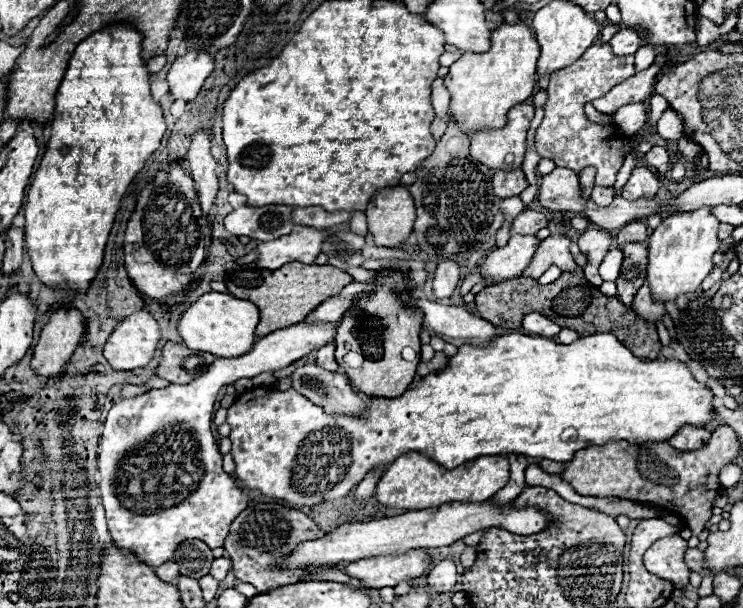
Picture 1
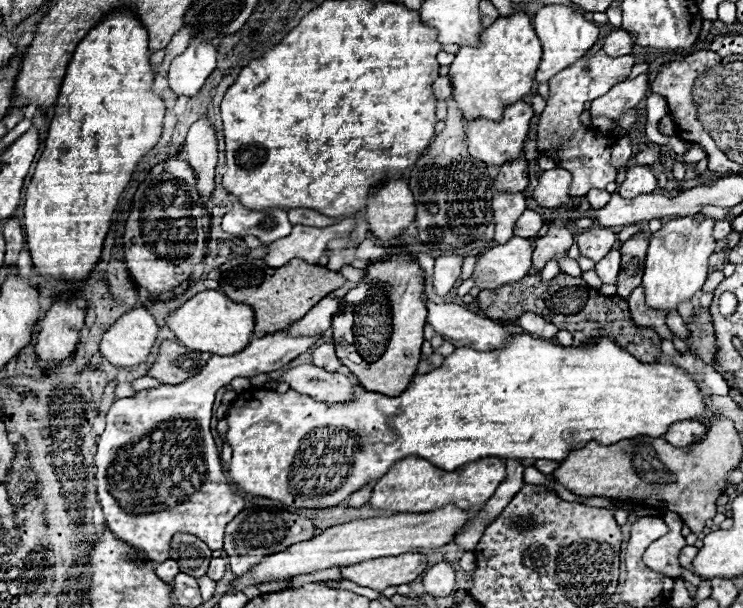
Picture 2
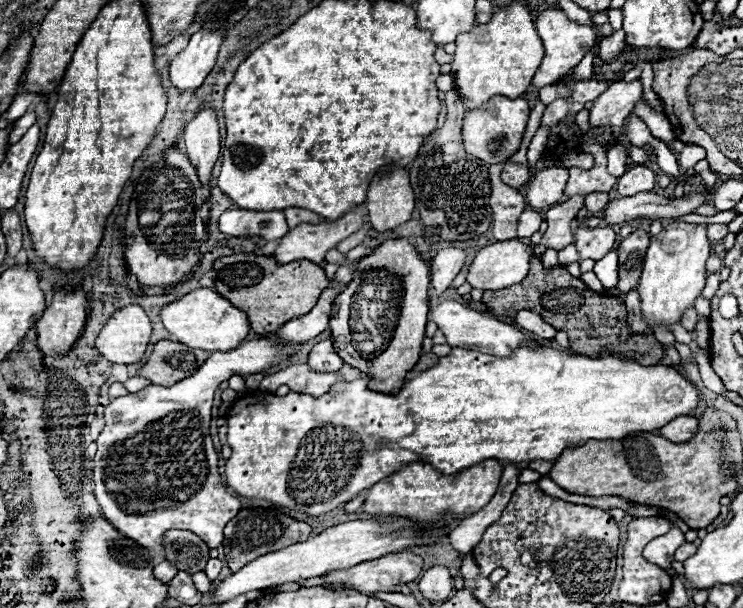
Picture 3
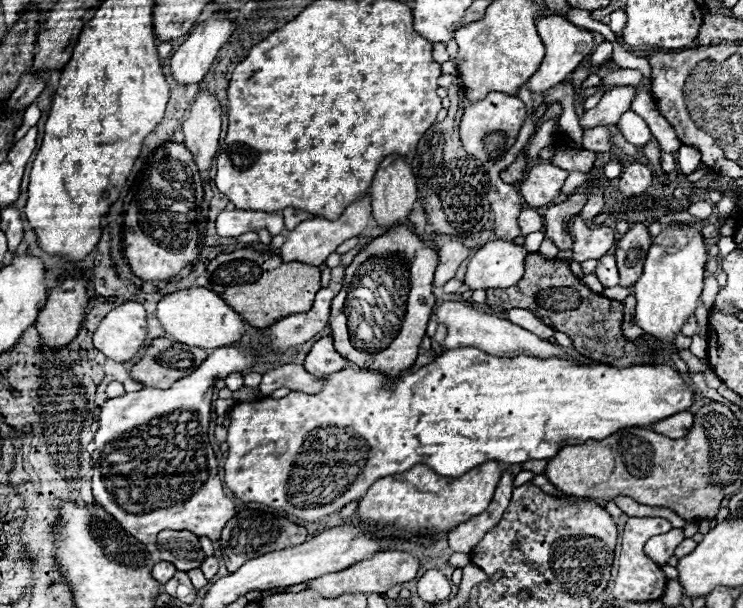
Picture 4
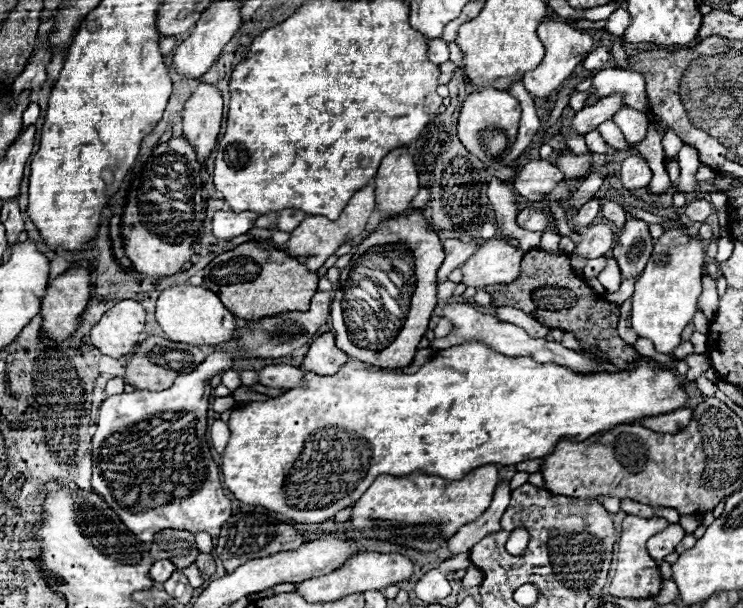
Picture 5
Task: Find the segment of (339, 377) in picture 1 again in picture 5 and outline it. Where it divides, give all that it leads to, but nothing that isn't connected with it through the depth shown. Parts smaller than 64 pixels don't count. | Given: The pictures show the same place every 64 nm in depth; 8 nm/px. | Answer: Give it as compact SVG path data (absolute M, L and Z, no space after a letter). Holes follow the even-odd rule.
M290 364L266 366L260 374L260 384L266 388L298 388L304 386L304 372Z

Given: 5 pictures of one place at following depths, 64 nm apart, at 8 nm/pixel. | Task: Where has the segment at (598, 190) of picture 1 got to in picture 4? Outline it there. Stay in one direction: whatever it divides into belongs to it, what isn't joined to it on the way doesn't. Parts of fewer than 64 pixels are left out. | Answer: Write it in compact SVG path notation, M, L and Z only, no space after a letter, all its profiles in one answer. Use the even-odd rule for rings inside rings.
M588 194L588 202L586 202L586 206L584 206L584 210L580 212L580 216L586 220L586 222L590 222L594 216L598 216L600 212L602 212L602 208L604 208L604 196L602 194Z

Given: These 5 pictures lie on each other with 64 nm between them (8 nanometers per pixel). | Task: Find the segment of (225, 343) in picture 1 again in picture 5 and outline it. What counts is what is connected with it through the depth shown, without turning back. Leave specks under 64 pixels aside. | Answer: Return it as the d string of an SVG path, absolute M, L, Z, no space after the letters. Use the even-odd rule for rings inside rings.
M172 286L164 290L156 302L156 320L172 342L192 346L216 346L234 338L236 316L220 302L220 298L202 286Z

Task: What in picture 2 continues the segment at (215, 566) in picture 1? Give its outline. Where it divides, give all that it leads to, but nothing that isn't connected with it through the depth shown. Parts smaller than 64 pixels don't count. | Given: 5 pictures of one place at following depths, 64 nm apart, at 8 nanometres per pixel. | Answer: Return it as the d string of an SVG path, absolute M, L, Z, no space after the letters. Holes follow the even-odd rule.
M212 558L210 566L208 566L208 576L212 580L220 580L224 576L224 570L226 570L226 560L224 558Z

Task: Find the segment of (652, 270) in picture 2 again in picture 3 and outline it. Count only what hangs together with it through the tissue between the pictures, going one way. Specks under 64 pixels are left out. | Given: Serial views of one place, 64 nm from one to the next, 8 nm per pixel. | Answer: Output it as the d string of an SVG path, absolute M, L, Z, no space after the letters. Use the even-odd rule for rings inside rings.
M674 220L658 236L650 238L650 246L644 258L644 270L636 290L642 298L642 314L650 324L670 326L680 322L686 308L694 304L706 282L706 260L712 252L708 240L708 224L690 224Z

